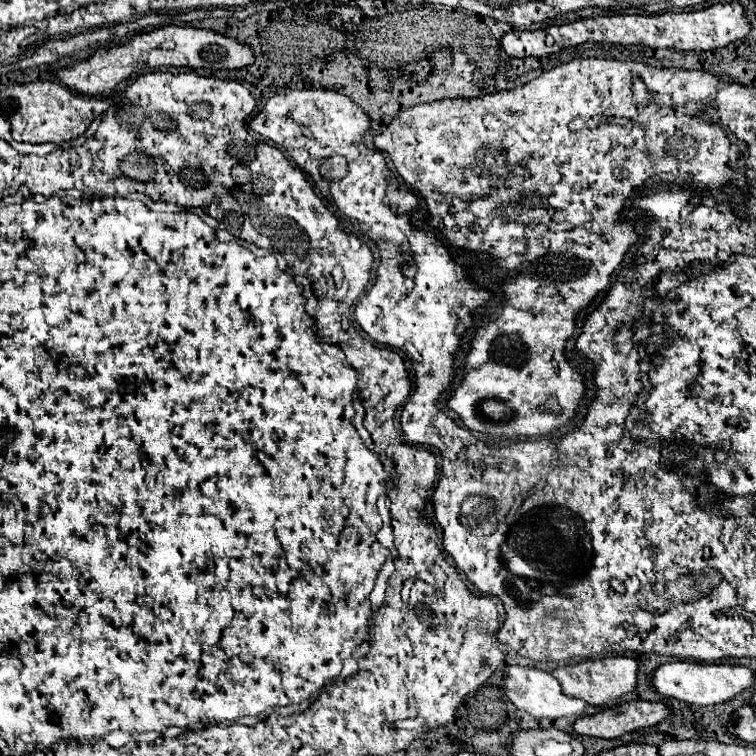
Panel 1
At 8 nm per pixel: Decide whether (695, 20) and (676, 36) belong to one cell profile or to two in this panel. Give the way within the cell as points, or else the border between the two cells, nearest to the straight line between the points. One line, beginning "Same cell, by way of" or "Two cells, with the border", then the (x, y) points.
Same cell, by way of (685, 28)

